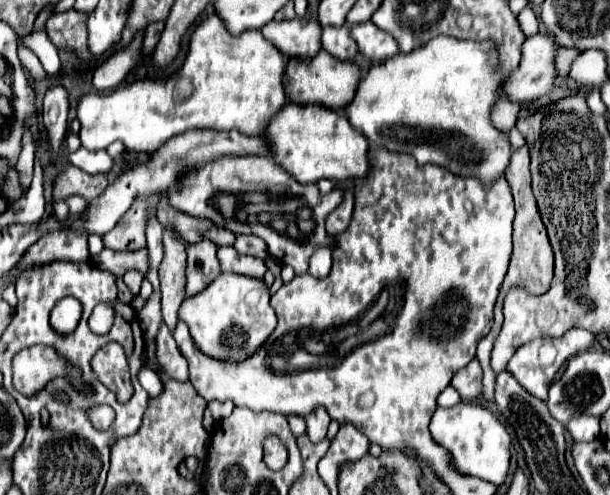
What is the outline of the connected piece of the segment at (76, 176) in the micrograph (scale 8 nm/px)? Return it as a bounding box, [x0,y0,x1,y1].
[52,165,108,201]

